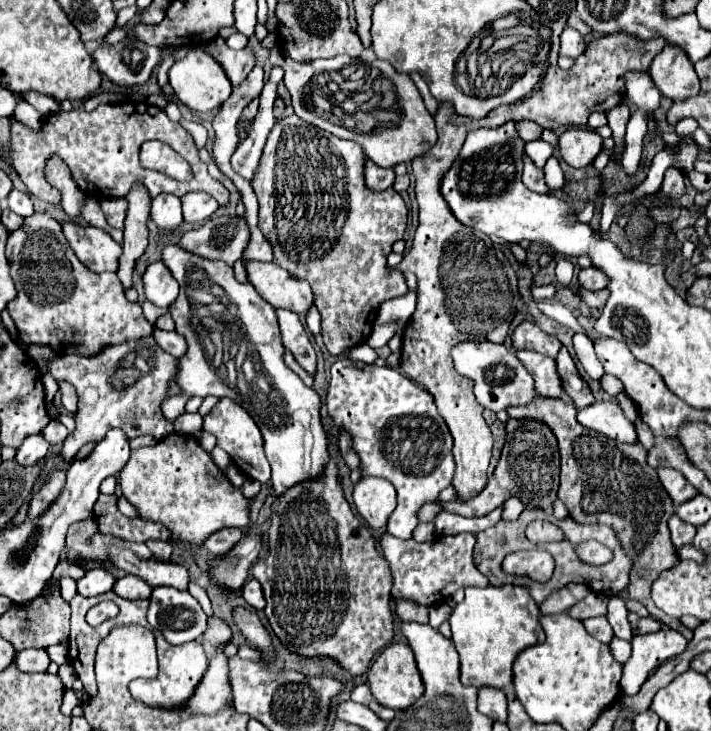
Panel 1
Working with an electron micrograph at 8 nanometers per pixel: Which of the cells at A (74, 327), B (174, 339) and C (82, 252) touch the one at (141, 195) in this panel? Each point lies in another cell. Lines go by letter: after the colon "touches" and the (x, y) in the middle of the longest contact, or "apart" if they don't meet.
A: touches (120, 281)
B: apart
C: touches (118, 258)

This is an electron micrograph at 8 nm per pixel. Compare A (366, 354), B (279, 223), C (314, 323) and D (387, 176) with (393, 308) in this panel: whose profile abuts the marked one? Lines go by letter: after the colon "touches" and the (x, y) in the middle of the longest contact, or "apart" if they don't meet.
A: apart
B: touches (386, 301)
C: apart
D: apart

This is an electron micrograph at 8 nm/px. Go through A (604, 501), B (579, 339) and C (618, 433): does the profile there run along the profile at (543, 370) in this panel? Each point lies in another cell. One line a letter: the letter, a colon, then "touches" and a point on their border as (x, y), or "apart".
A: touches (550, 397)
B: apart
C: apart

